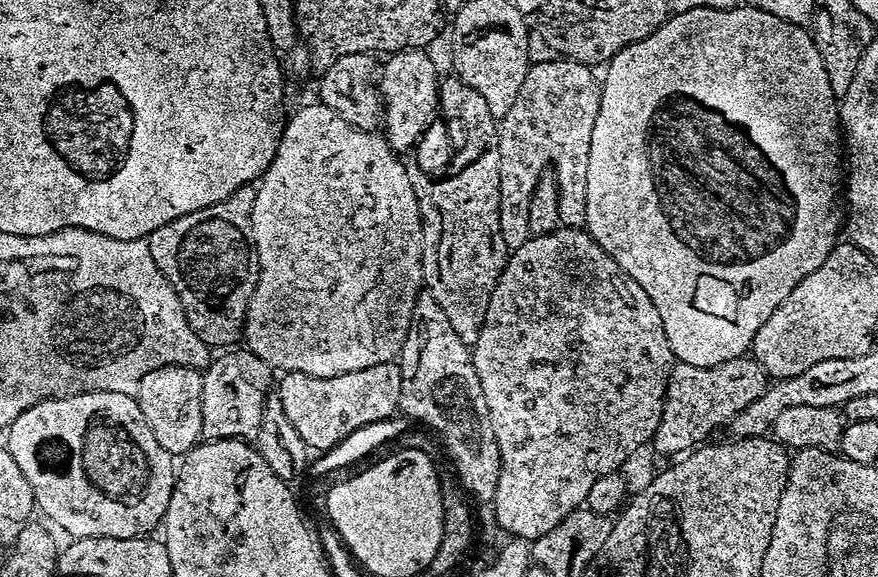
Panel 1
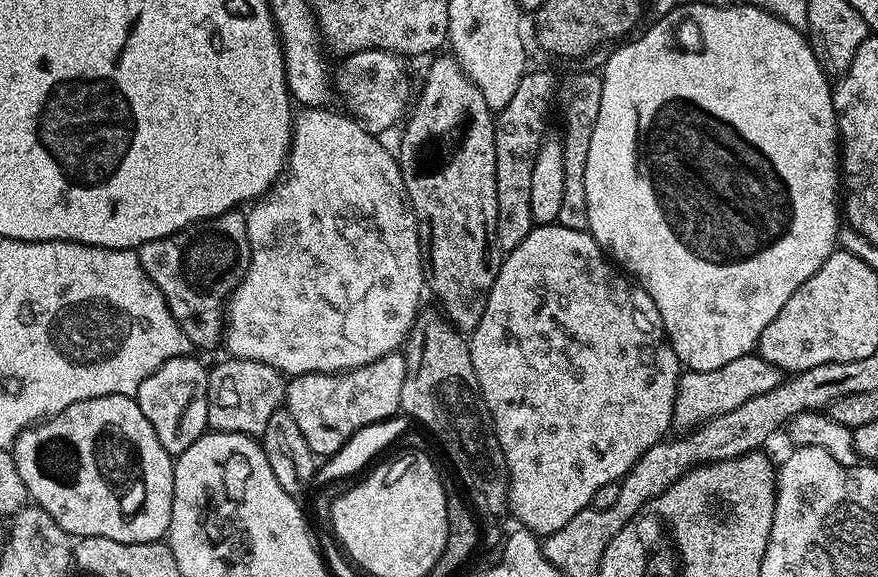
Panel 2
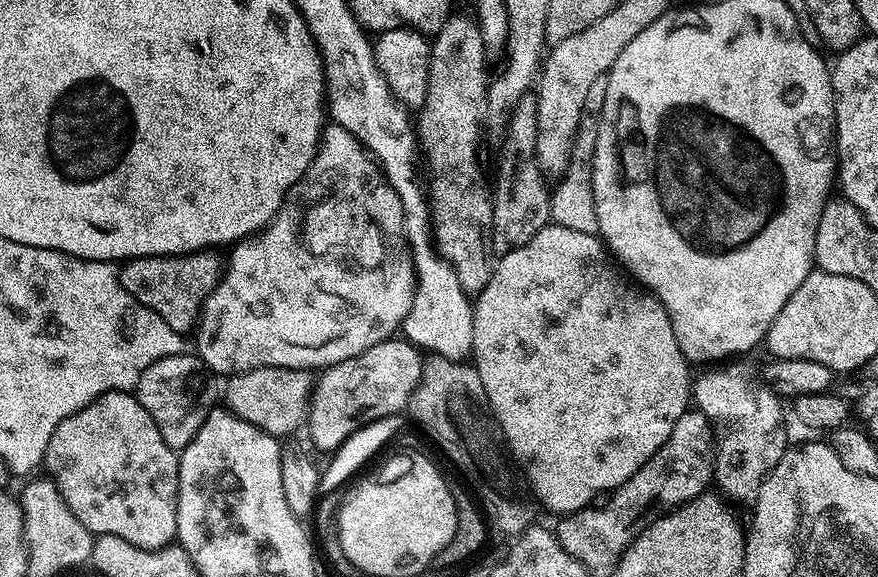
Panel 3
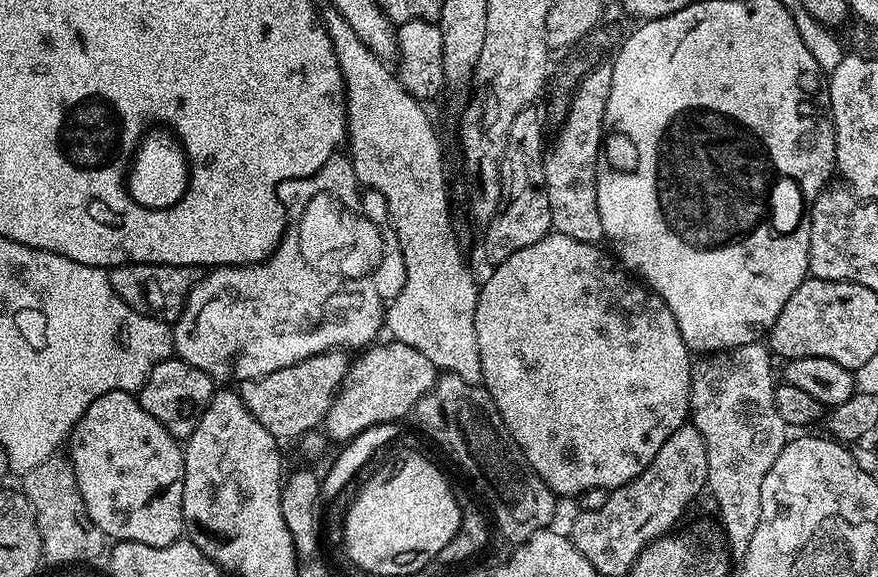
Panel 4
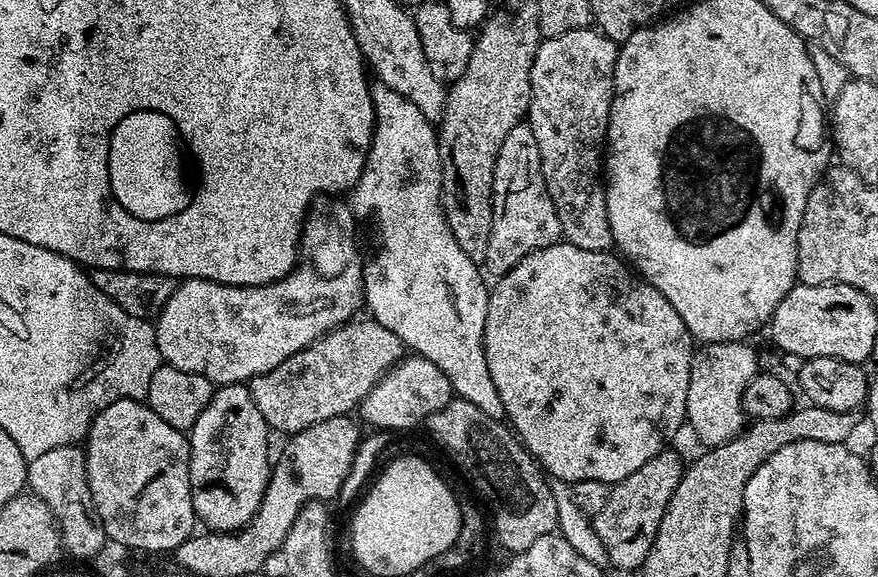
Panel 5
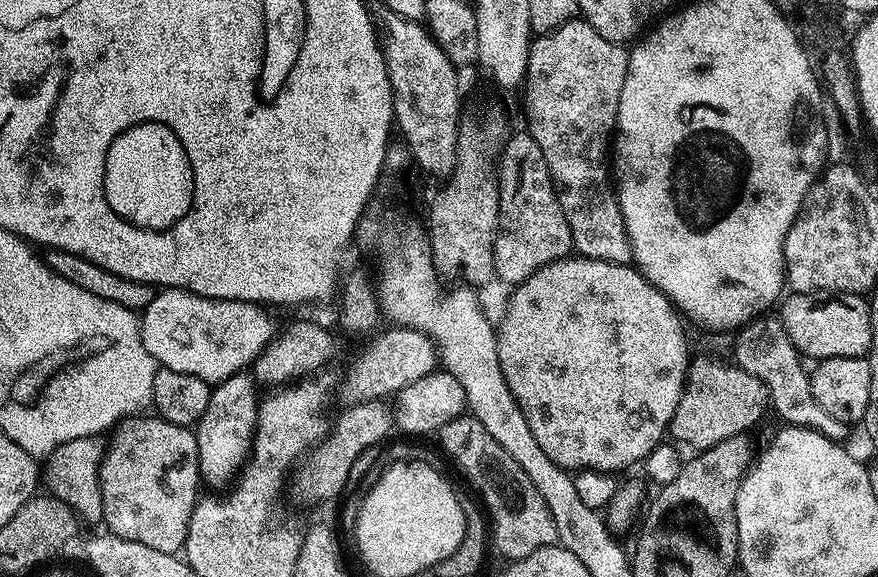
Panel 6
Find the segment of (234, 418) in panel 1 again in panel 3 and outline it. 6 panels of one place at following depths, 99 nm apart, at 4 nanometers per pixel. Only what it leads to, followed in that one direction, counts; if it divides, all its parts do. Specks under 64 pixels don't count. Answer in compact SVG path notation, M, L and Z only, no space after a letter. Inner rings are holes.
M255 368L249 372L237 372L235 376L229 376L223 381L222 404L227 411L250 422L250 426L258 426L258 430L271 436L285 438L284 436L290 435L291 432L296 432L299 428L301 431L305 427L313 383L313 373L303 368Z

